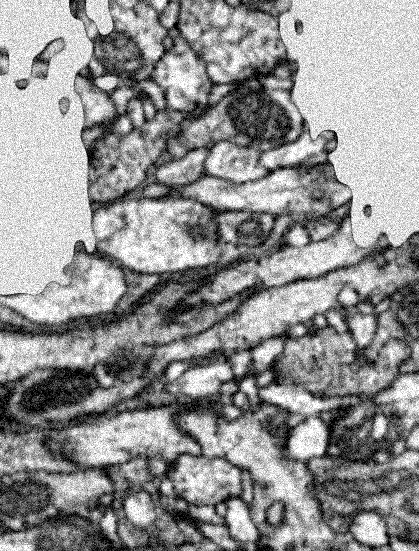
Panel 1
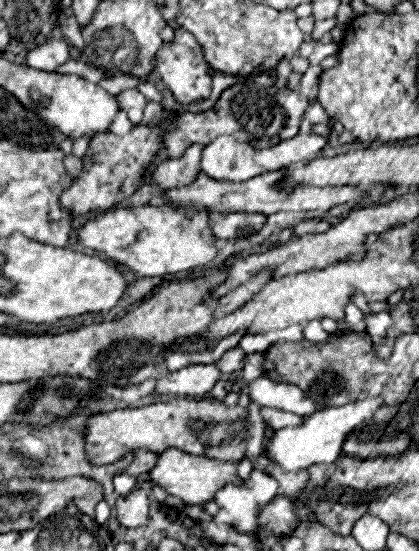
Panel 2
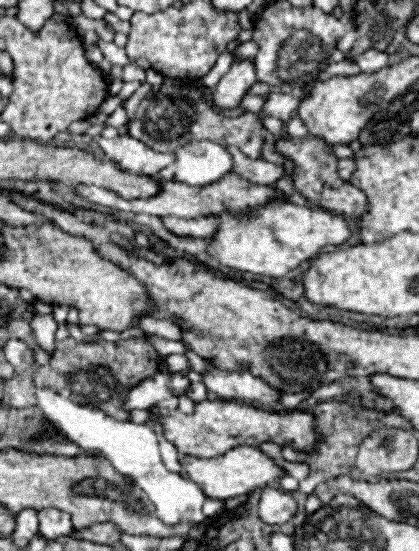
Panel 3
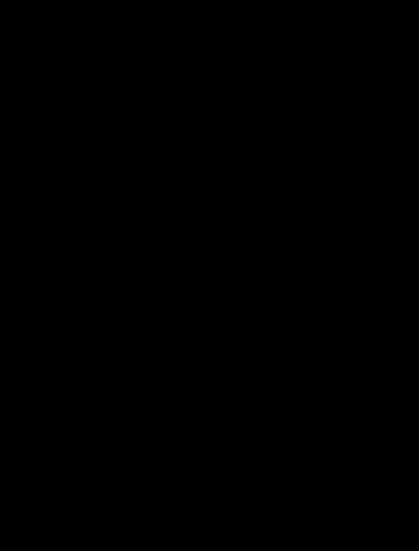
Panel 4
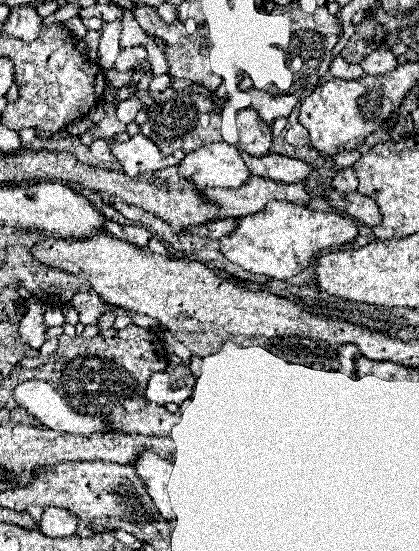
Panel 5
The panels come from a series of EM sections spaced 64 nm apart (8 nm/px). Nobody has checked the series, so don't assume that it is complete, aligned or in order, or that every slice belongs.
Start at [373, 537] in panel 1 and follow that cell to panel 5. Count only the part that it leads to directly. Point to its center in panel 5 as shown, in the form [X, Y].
[57, 523]

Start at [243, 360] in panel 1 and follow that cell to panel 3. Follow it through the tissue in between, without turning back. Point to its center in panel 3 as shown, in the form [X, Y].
[197, 364]

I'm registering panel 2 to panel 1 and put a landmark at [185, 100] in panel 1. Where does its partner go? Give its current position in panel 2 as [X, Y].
[187, 93]

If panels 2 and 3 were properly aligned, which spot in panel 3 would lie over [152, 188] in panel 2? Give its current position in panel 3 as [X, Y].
[270, 185]

